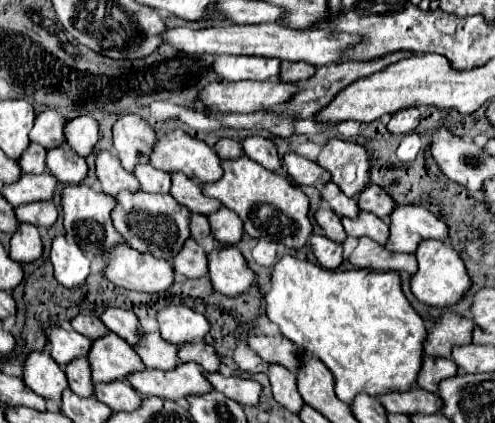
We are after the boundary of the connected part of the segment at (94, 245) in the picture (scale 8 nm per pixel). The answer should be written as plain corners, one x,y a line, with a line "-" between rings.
85,184
65,186
61,196
63,196
61,206
63,206
63,224
65,224
65,230
67,230
67,238
73,240
83,252
87,252
87,254
93,252
97,256
105,256
117,244
125,244
125,240
115,230
113,220
111,220
111,212
117,206
115,198
101,194
101,192
95,192
93,188
85,186

